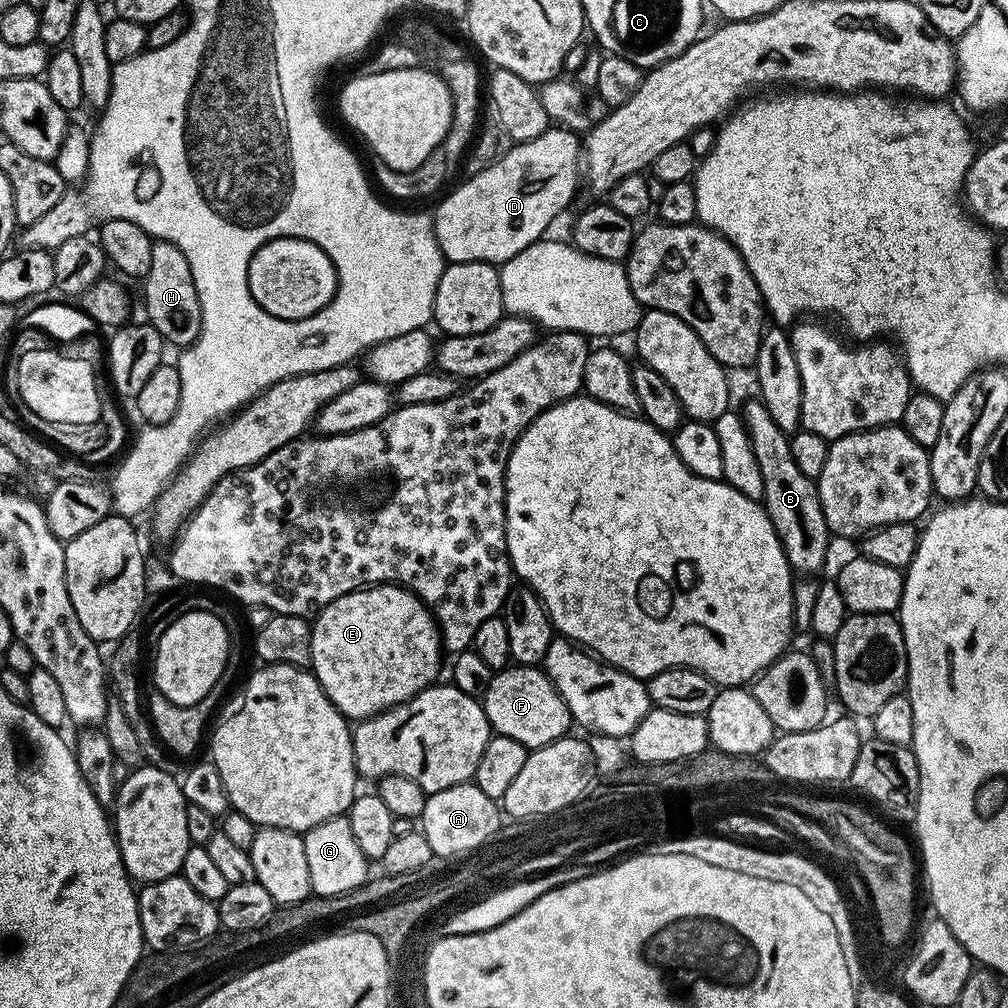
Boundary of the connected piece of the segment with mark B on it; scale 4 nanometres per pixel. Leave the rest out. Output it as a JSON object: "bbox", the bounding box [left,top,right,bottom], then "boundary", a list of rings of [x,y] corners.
{"bbox":[742,399,830,574],"boundary":[[[760,399],[746,401],[742,415],[748,428],[754,458],[758,462],[758,470],[762,470],[762,503],[778,534],[788,565],[796,574],[816,574],[812,572],[822,571],[828,560],[828,540],[830,541],[816,481],[806,478],[806,474],[802,474],[802,469],[794,463],[794,454],[790,454],[789,433],[783,432],[774,423],[774,418],[770,418],[770,410],[766,410]]]}

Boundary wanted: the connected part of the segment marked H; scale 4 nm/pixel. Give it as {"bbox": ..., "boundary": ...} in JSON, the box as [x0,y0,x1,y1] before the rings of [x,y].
{"bbox":[142,240,200,346],"boundary":[[[156,240],[150,250],[150,270],[142,277],[142,284],[144,308],[148,311],[147,323],[152,324],[169,345],[187,346],[194,343],[200,333],[200,303],[186,254],[170,242]]]}

